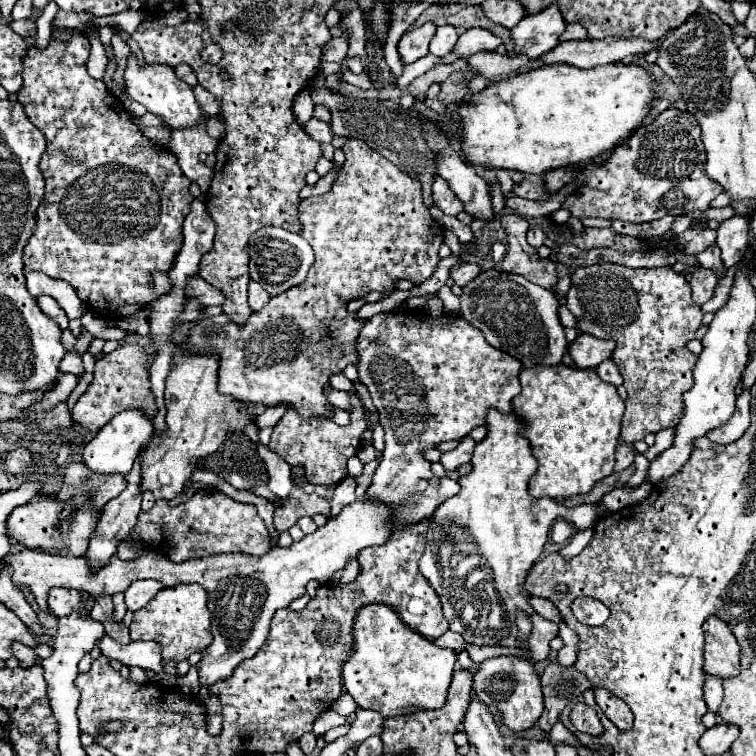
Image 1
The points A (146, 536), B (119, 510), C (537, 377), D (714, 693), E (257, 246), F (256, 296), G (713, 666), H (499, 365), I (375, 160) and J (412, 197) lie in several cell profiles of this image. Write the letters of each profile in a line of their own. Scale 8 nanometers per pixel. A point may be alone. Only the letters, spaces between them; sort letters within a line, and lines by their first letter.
A
B
C
D
E
F
G
H
I J

